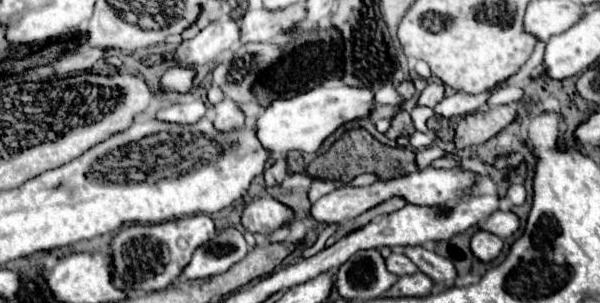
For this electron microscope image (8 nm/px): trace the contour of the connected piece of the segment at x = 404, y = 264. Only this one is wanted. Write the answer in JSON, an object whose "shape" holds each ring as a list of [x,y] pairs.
{"shape":[[[391,254],[387,260],[387,270],[395,276],[407,276],[407,274],[415,274],[417,266],[405,256],[405,254]]]}

